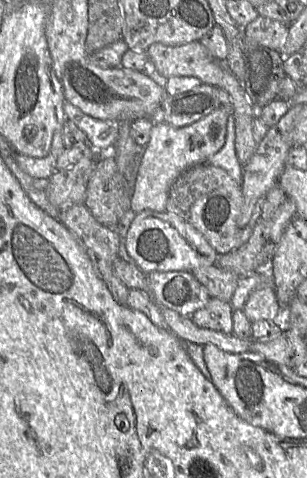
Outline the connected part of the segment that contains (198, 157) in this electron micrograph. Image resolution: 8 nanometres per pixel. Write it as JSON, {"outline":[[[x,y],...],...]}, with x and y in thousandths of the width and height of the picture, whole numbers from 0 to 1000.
{"outline":[[[697,228],[648,253],[586,268],[502,257],[489,293],[463,312],[423,439],[446,448],[463,441],[541,444],[550,400],[577,370],[616,349],[668,343],[730,305],[749,241],[746,232]]]}

